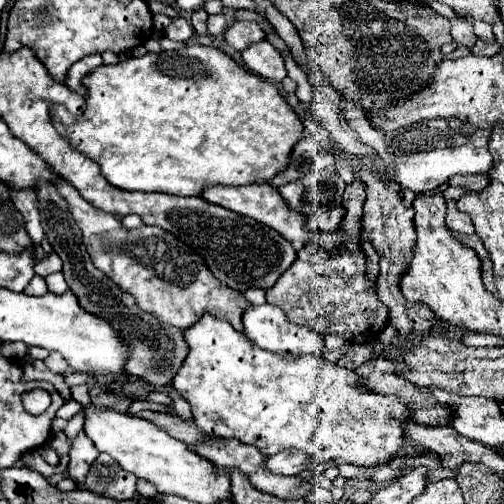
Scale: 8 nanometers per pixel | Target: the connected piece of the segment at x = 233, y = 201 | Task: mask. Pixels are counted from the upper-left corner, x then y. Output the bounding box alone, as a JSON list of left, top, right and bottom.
[200,184,342,250]

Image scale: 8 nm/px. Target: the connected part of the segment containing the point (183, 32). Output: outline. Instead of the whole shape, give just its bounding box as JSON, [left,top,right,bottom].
[164,18,192,42]

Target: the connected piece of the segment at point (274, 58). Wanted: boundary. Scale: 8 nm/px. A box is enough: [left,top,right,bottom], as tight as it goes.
[240,40,286,82]

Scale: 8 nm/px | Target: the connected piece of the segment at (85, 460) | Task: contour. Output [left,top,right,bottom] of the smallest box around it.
[66,432,98,488]

